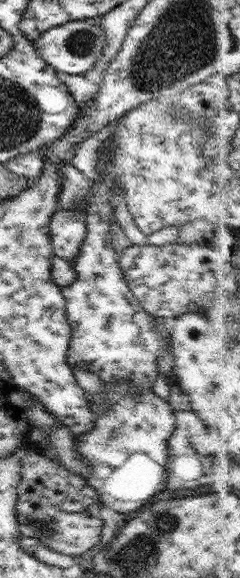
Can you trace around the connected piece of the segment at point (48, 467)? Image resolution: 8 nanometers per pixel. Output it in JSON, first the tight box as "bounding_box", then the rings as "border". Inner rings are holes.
{"bounding_box":[16,446,104,559],"border":[[[33,446],[21,460],[17,486],[16,514],[21,536],[40,539],[45,547],[79,559],[101,541],[104,522],[99,516],[99,494],[79,474],[69,471],[57,460],[39,453]]]}

